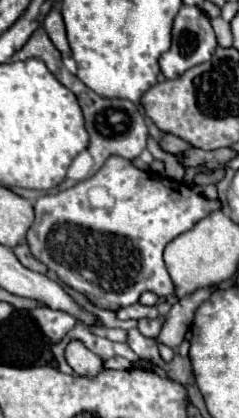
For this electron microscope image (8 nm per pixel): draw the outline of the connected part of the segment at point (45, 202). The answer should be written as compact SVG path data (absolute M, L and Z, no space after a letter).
M113 156L95 176L73 188L37 198L33 208L35 220L27 232L27 246L33 258L41 260L47 248L47 268L55 272L61 282L85 294L97 308L117 312L119 308L135 304L143 292L153 292L157 296L171 296L175 292L163 262L163 248L175 236L191 230L209 212L219 210L221 204L219 200L207 200L183 182L139 170L131 164L131 160Z

